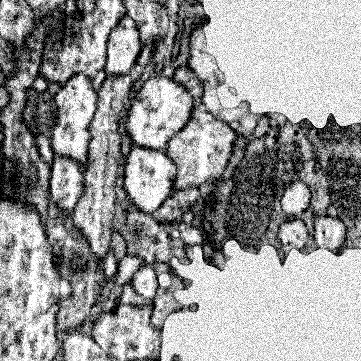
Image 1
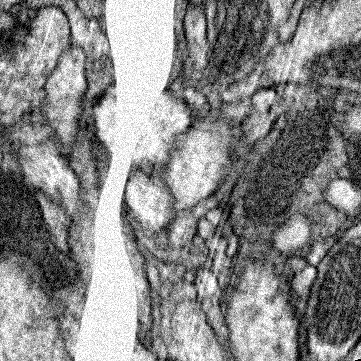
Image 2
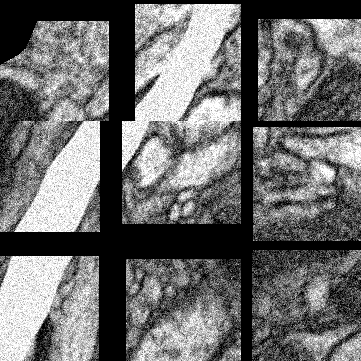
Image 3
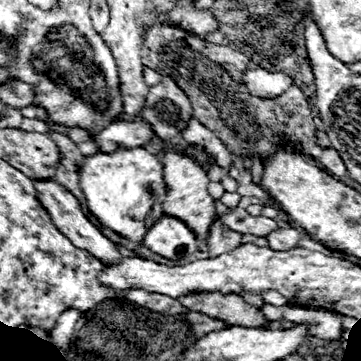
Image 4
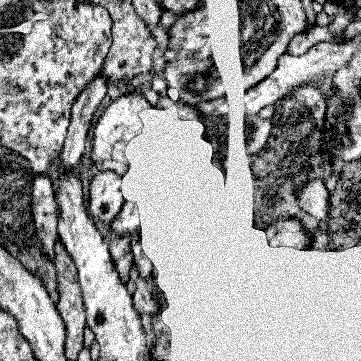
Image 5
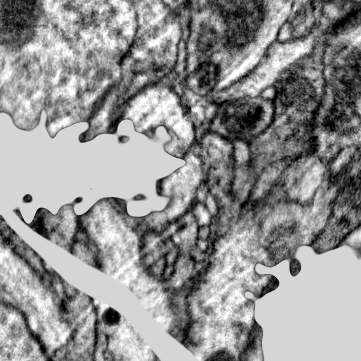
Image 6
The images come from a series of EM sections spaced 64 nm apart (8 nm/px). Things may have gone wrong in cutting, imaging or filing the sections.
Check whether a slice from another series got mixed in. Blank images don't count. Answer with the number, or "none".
none

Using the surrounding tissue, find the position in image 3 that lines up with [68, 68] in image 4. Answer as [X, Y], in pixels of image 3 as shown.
[332, 98]

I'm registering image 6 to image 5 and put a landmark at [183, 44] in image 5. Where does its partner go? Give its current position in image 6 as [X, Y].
[200, 38]

